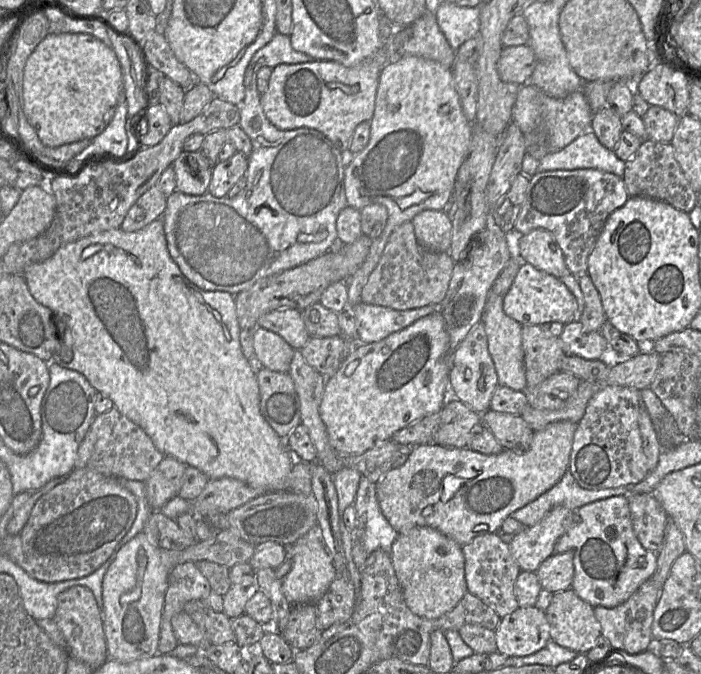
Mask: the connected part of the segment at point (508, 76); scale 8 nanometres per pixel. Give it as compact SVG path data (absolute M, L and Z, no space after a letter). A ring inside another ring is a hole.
M529 44L503 47L497 63L497 70L502 81L517 85L528 83L537 59Z

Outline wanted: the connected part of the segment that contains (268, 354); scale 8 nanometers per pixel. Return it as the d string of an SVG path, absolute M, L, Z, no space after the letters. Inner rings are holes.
M258 326L253 335L254 354L267 368L275 372L288 372L293 349L281 336Z

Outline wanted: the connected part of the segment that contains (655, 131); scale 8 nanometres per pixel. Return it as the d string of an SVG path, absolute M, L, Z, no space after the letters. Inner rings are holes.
M649 105L642 117L646 128L646 138L660 143L670 143L679 117L673 112L656 105Z

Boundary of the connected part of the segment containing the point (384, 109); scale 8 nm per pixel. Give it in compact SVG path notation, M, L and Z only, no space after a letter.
M412 55L403 56L400 60L396 62L387 63L382 68L379 75L378 88L375 98L375 110L373 117L370 120L369 141L363 150L356 154L349 155L344 172L344 189L348 206L351 206L357 210L361 210L362 208L370 204L382 204L386 207L388 211L388 218L382 233L376 239L372 240L372 243L369 248L369 253L363 264L348 280L344 281L346 282L348 288L348 307L354 306L361 301L362 289L366 284L369 275L377 266L381 258L381 255L385 249L385 246L392 232L396 228L398 228L405 222L412 221L412 219L418 213L424 210L446 211L453 197L458 170L462 165L470 148L472 133L473 123L467 120L462 110L460 97L454 84L452 68L430 59Z

